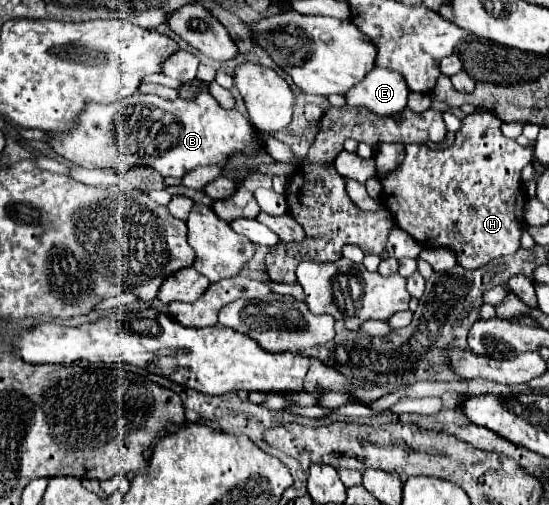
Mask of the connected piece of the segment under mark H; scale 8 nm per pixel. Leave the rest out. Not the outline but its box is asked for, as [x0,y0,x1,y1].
[381,112,533,270]

